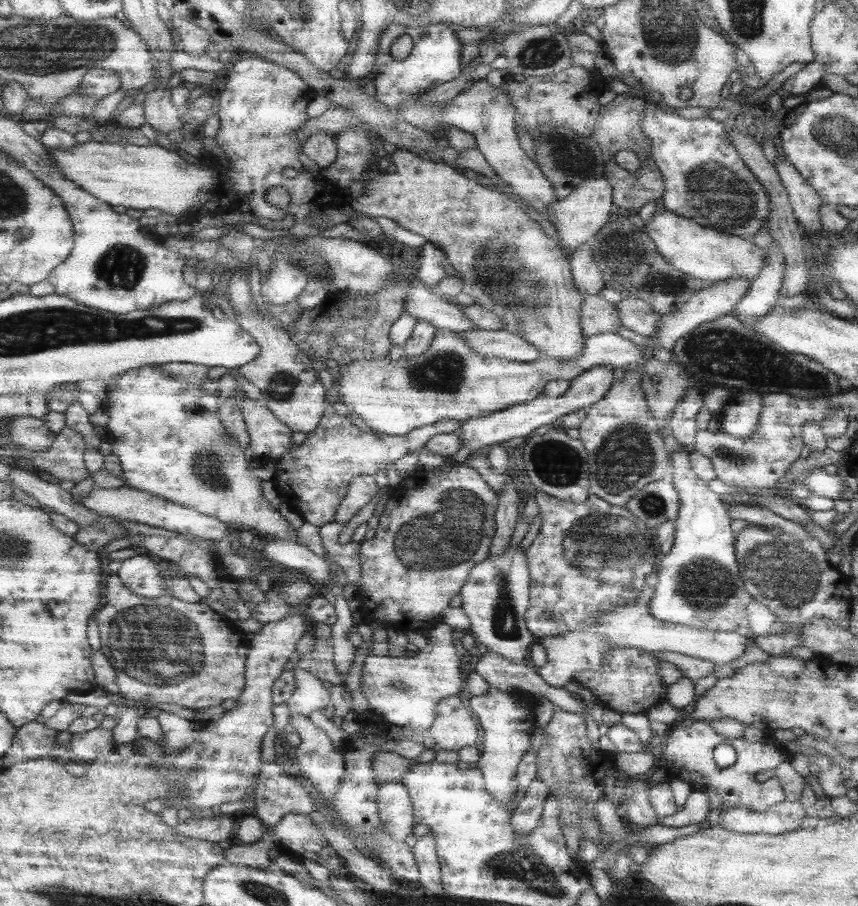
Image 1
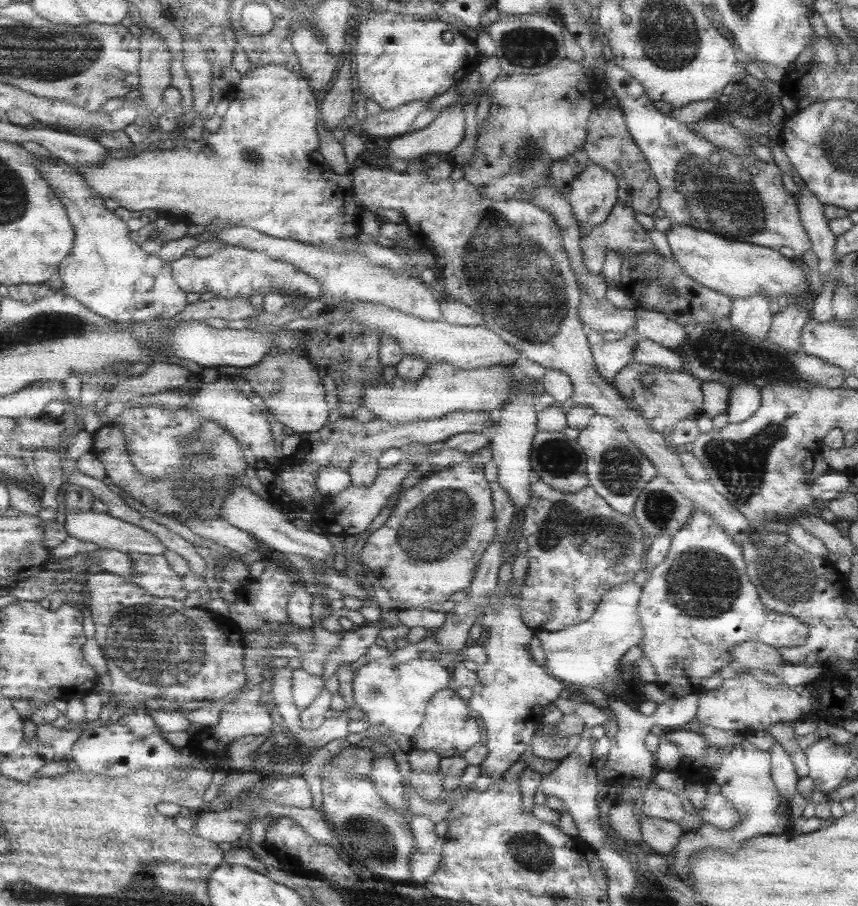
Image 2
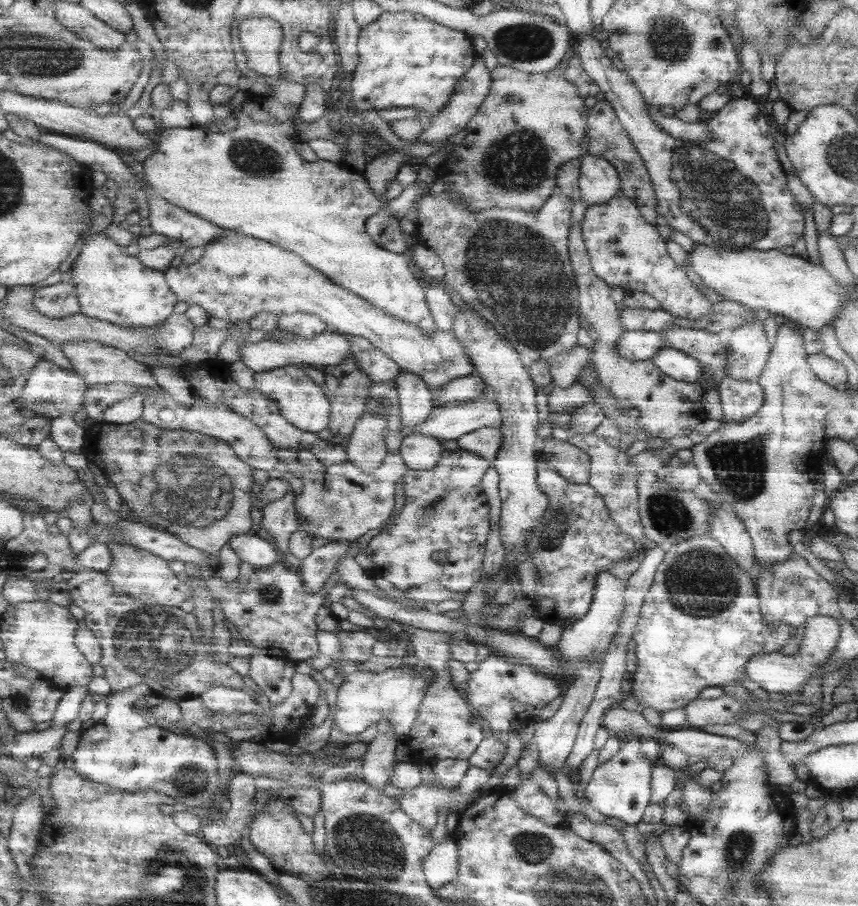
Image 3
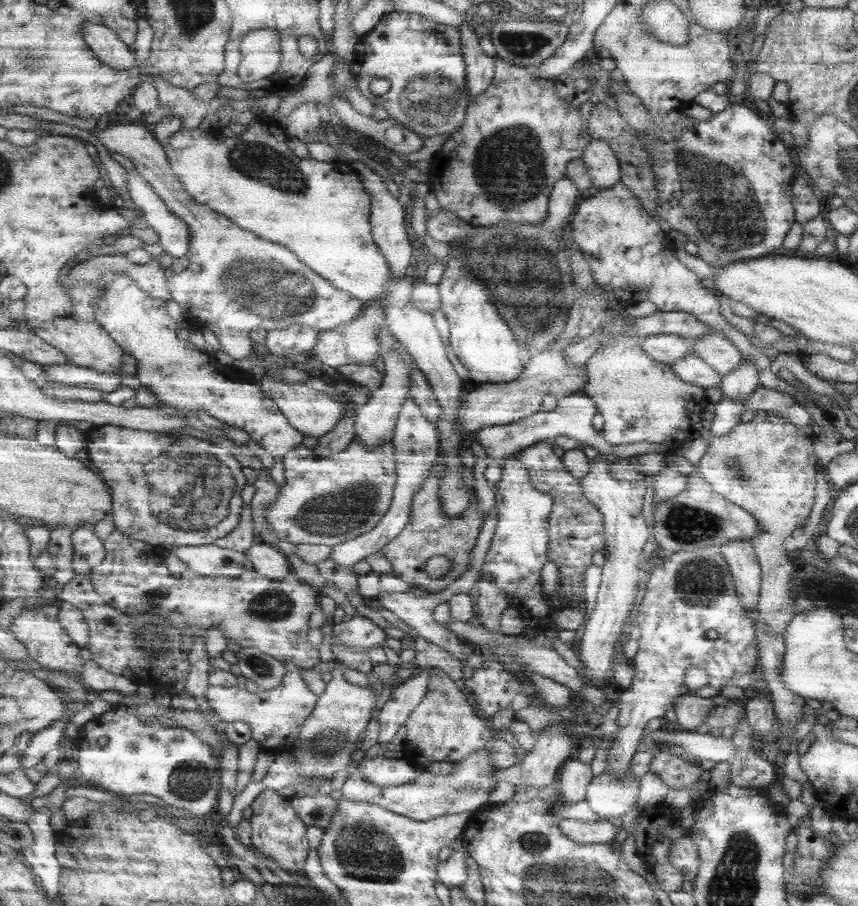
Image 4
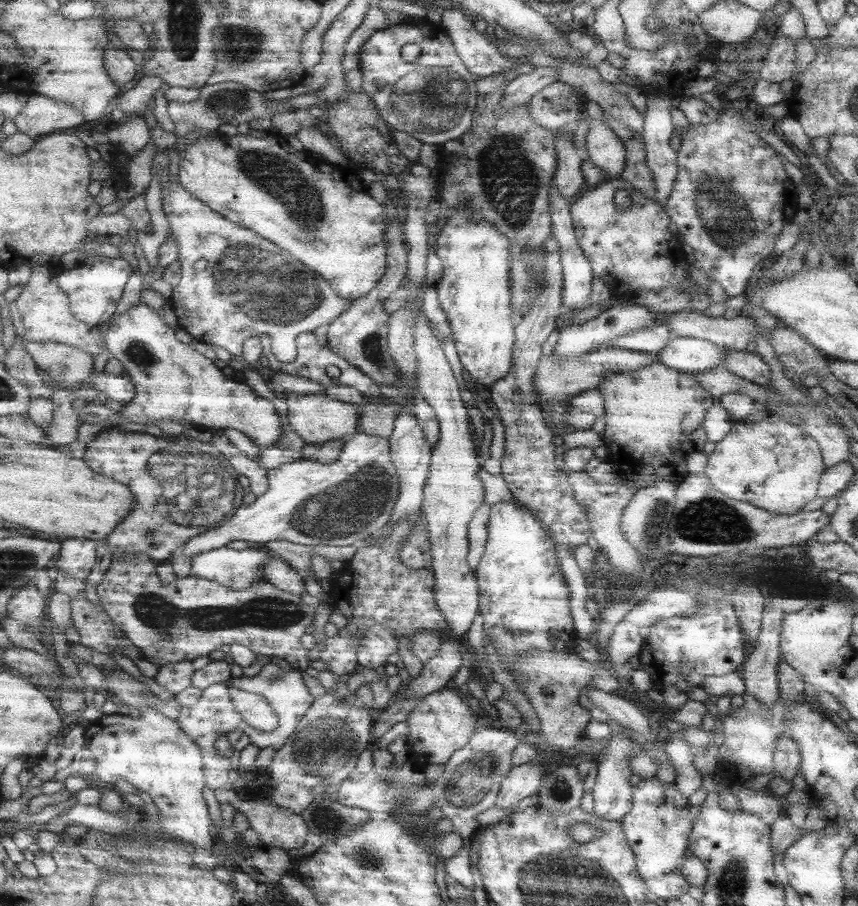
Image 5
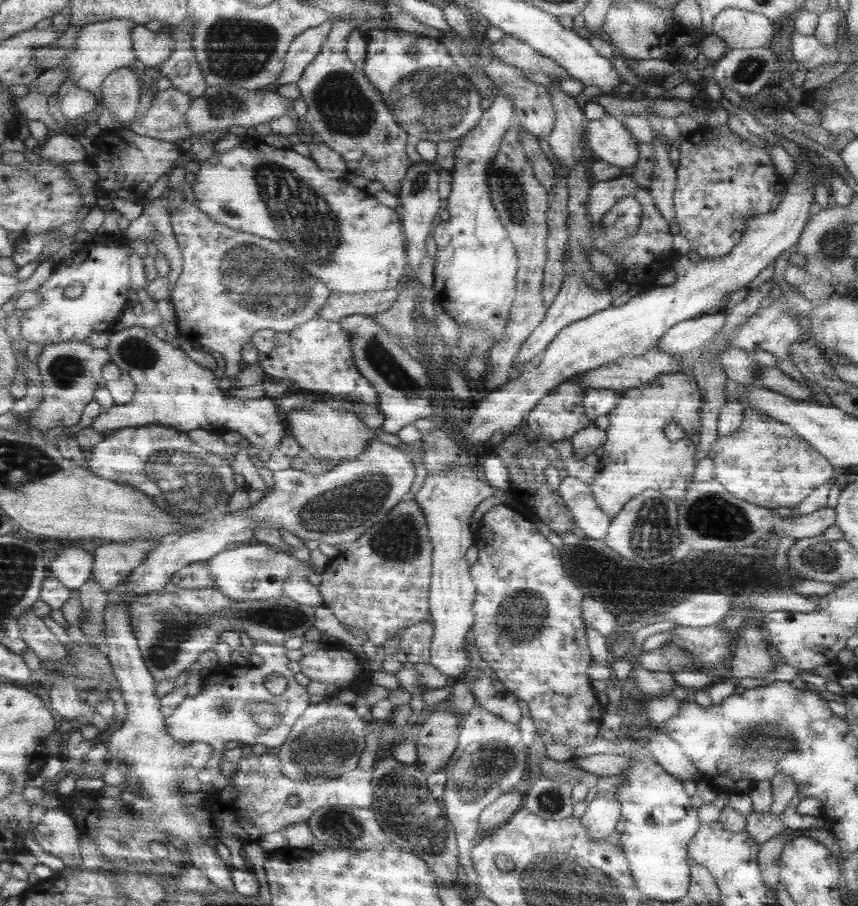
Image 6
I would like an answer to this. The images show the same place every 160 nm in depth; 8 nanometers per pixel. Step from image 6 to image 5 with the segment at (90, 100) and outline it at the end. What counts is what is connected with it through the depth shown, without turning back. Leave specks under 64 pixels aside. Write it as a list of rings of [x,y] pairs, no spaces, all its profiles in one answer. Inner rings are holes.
[[[33,95],[13,122],[18,131],[37,140],[38,137],[81,126],[85,119],[81,110],[75,110],[69,104],[59,104],[47,96]]]

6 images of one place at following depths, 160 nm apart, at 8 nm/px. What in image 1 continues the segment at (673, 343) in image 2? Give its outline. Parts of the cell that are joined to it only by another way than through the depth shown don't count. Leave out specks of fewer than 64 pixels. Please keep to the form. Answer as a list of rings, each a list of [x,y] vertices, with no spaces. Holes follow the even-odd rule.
[[[621,297],[619,303],[614,307],[620,320],[620,326],[623,328],[629,328],[631,332],[645,336],[645,338],[656,333],[660,315],[653,312],[650,304],[643,299]]]

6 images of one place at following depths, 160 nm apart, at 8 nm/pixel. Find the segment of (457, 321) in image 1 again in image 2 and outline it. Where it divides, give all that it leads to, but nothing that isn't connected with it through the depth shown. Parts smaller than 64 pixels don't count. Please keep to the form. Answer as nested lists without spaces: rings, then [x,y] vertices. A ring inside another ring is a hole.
[[[237,225],[219,230],[213,239],[228,246],[265,252],[273,258],[294,264],[300,271],[315,277],[322,284],[323,301],[331,306],[340,304],[341,301],[365,301],[400,310],[421,320],[442,319],[441,293],[437,287],[410,277],[409,272],[394,272],[390,268],[377,266],[366,256],[345,255],[343,251],[321,249],[293,239],[273,238],[254,228]]]

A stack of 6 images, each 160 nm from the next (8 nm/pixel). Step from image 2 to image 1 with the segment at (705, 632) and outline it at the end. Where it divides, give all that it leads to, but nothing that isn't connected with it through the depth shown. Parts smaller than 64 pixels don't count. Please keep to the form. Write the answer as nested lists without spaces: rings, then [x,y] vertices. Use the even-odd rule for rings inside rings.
[[[669,446],[669,471],[670,478],[679,506],[677,516],[672,521],[674,535],[671,548],[656,561],[655,575],[657,584],[653,587],[653,596],[649,600],[649,615],[659,623],[671,625],[686,625],[695,629],[711,631],[713,633],[731,632],[744,637],[747,640],[765,637],[767,634],[777,634],[787,631],[787,624],[779,622],[765,606],[753,600],[743,588],[739,569],[734,553],[734,540],[736,533],[731,531],[727,514],[727,501],[707,488],[707,483],[699,480],[690,469],[687,455],[690,448],[683,446]]]

